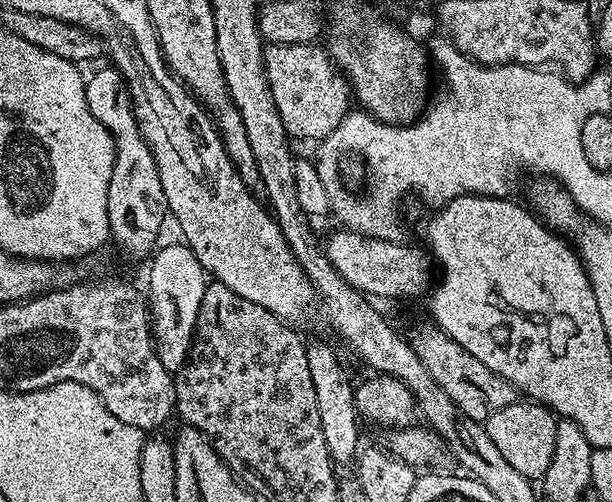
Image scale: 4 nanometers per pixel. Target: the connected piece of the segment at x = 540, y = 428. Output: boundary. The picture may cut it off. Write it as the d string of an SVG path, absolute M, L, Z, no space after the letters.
M518 400L507 404L507 408L499 408L495 416L483 423L485 431L491 436L495 448L505 457L507 464L515 468L530 480L544 479L547 468L551 468L551 456L555 456L555 428L559 421L547 406L532 400Z

